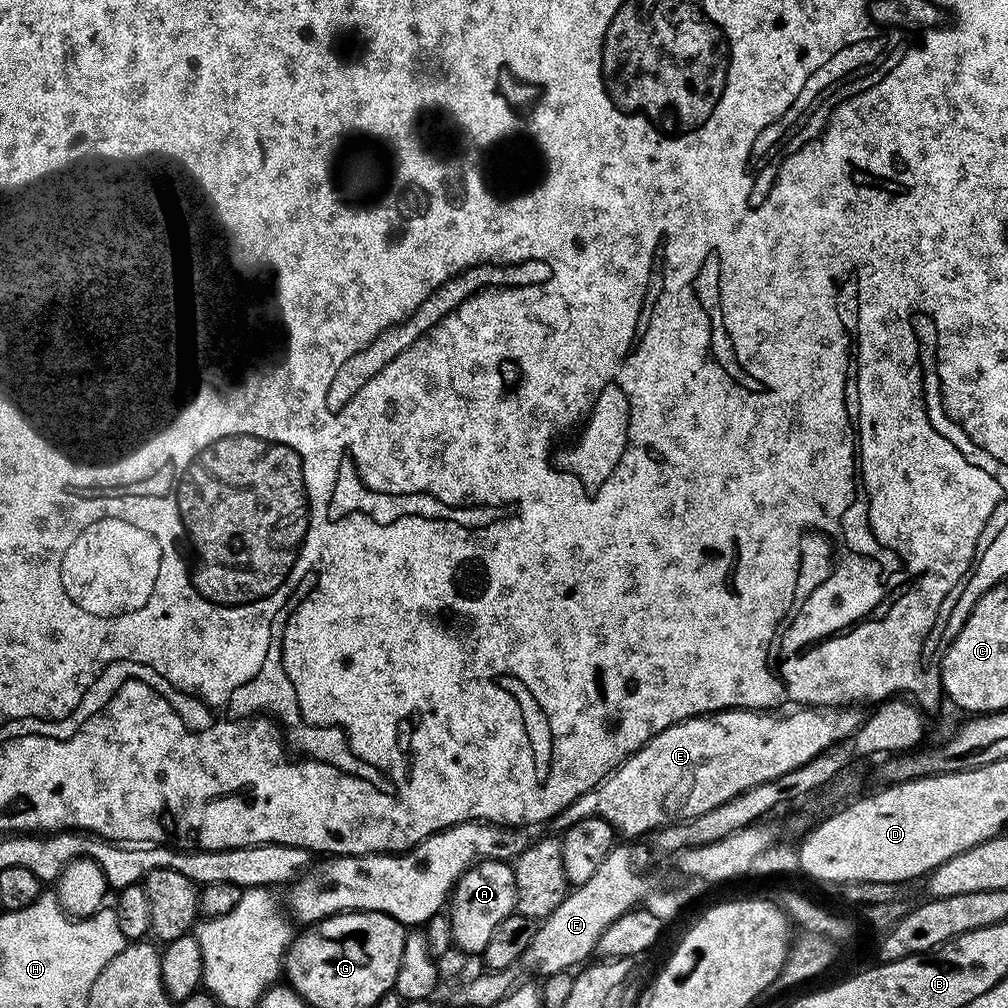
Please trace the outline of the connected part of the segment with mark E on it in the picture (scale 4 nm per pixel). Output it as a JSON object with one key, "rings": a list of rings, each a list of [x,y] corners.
{"rings":[[[800,706],[795,710],[781,712],[730,708],[726,712],[713,712],[707,716],[690,716],[646,741],[633,756],[623,760],[597,788],[582,794],[573,804],[566,806],[566,810],[557,814],[550,821],[551,827],[556,827],[555,831],[563,834],[578,822],[599,818],[610,825],[613,833],[647,837],[664,825],[694,820],[696,816],[706,814],[724,802],[730,802],[740,792],[780,778],[810,762],[812,758],[817,758],[828,747],[850,738],[861,726],[862,716],[856,712],[859,711],[852,706]]]}

